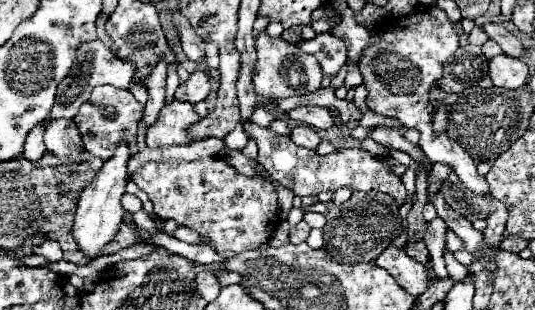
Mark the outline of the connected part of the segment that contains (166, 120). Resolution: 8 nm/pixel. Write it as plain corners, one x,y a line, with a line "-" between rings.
173,100
165,104
159,112
159,118
155,124
147,130
147,146
149,148
163,148
171,144
189,144
185,130
197,122
199,116
195,114
193,106
189,102

